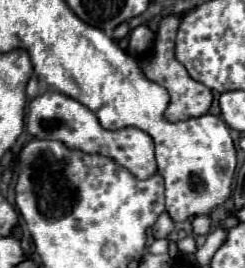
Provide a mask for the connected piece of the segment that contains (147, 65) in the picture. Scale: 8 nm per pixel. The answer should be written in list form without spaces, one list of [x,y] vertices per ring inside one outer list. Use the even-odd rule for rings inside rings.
[[[164,17],[160,21],[160,29],[156,33],[156,41],[154,41],[154,47],[150,51],[150,55],[144,55],[140,57],[140,63],[142,63],[142,69],[146,73],[146,77],[162,87],[168,89],[170,93],[170,105],[166,109],[166,119],[168,121],[184,121],[184,119],[190,119],[190,117],[200,117],[204,113],[208,113],[208,107],[212,103],[212,93],[208,87],[204,87],[202,83],[194,81],[188,71],[184,69],[184,65],[180,61],[176,61],[174,57],[174,39],[176,39],[176,31],[178,31],[178,23],[180,19],[178,17]]]

